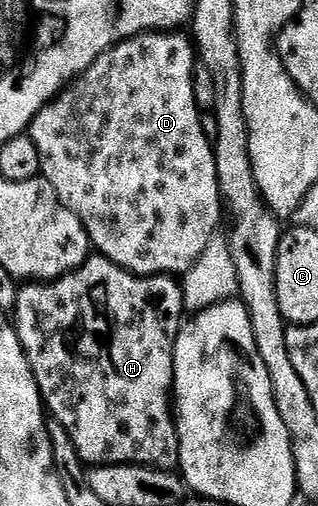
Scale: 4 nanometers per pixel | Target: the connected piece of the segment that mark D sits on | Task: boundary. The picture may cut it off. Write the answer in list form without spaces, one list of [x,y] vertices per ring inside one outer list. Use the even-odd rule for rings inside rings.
[[[143,32],[135,38],[126,38],[105,50],[84,73],[78,75],[53,100],[46,103],[28,127],[30,138],[36,144],[36,152],[40,152],[41,177],[45,178],[48,184],[52,184],[64,208],[68,208],[68,212],[72,212],[78,217],[80,224],[84,224],[91,247],[101,257],[111,258],[117,266],[131,270],[133,274],[181,275],[202,255],[204,248],[208,248],[210,241],[219,233],[218,221],[224,218],[224,203],[218,187],[214,148],[208,136],[204,136],[204,128],[200,128],[200,111],[196,96],[192,92],[195,65],[194,43],[187,35],[185,38],[182,32]]]

